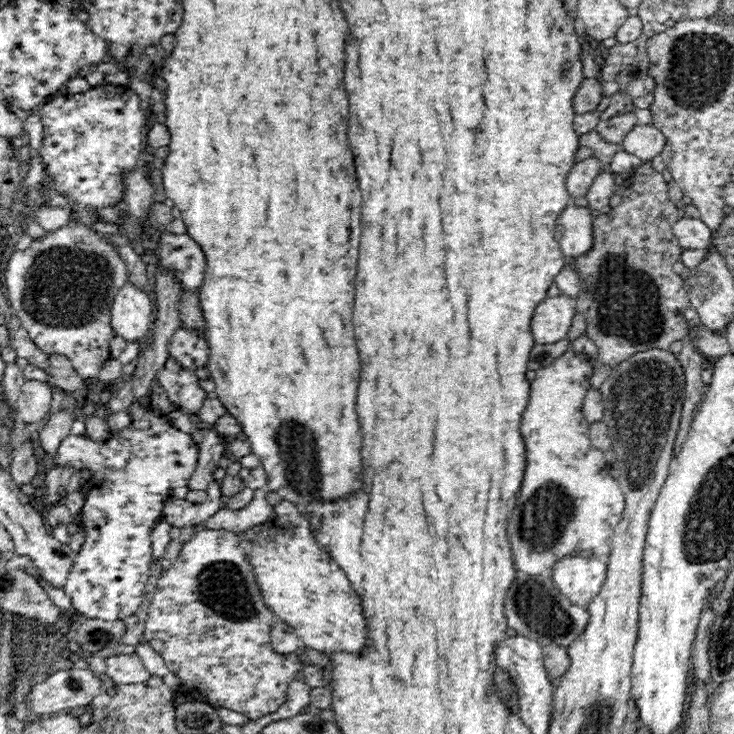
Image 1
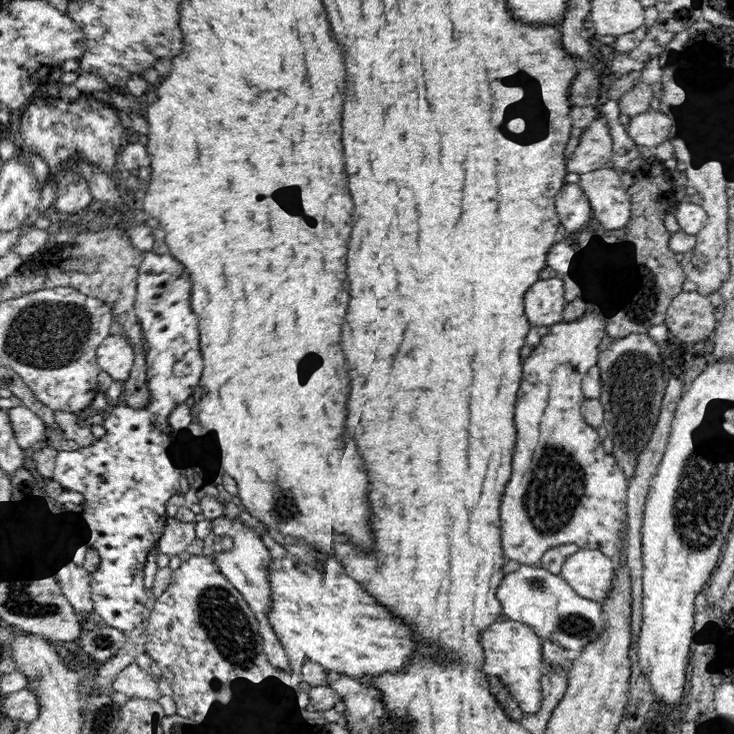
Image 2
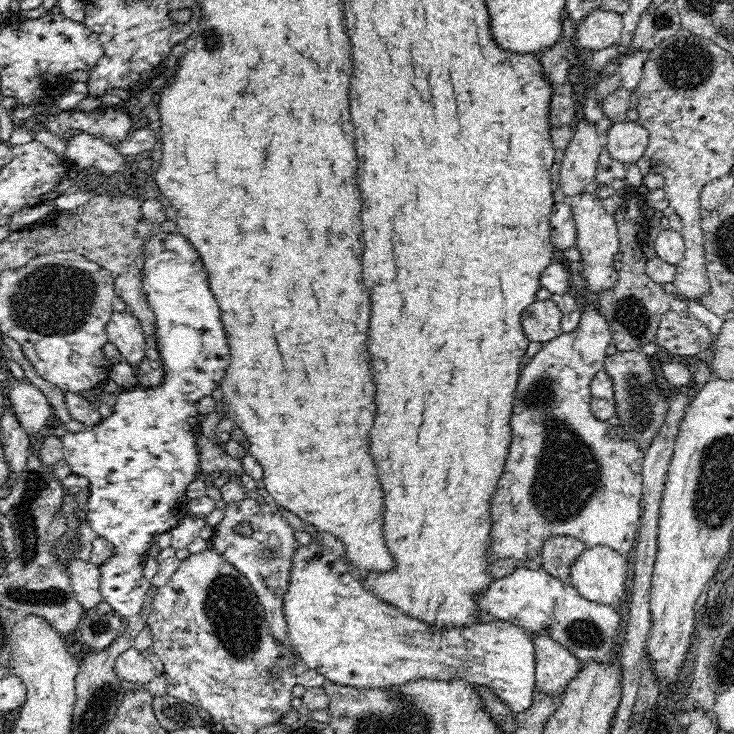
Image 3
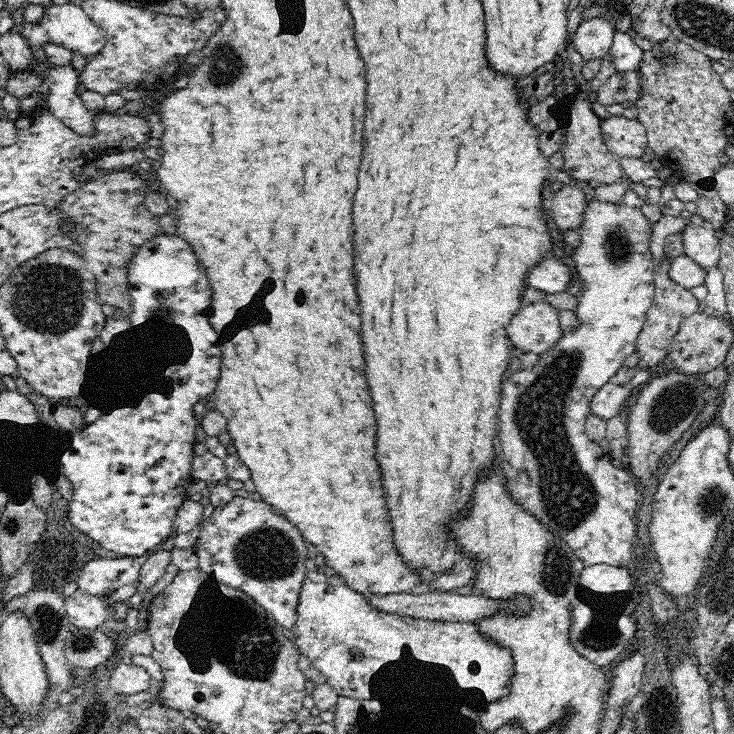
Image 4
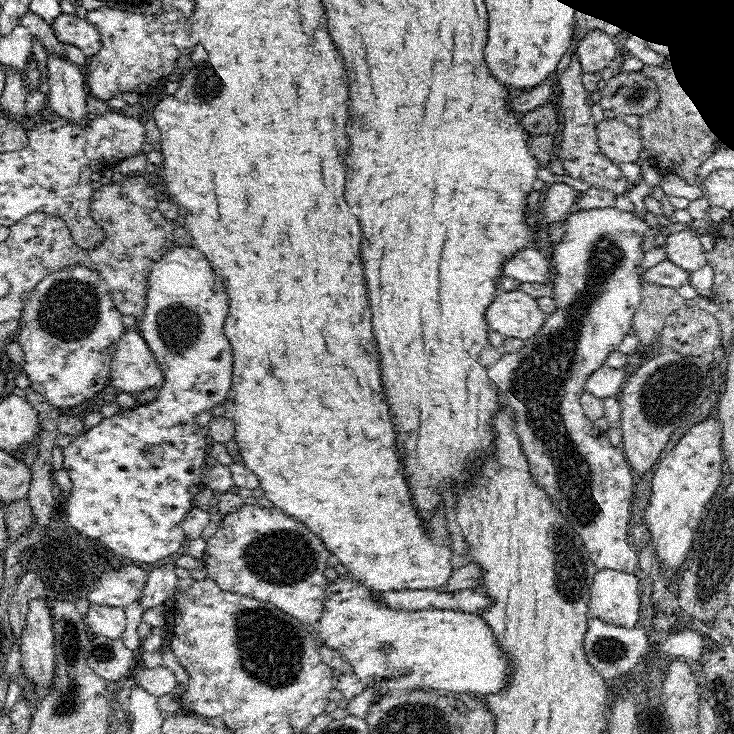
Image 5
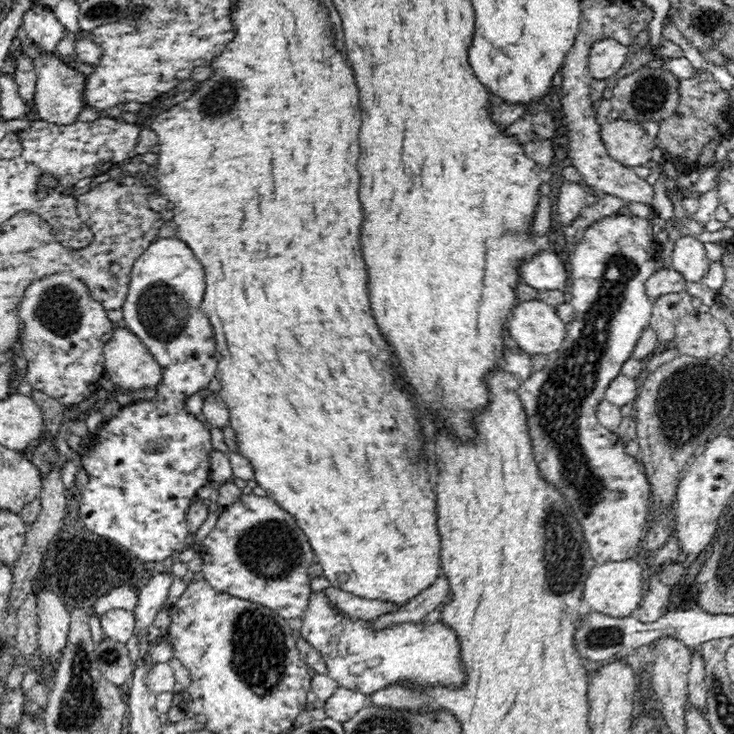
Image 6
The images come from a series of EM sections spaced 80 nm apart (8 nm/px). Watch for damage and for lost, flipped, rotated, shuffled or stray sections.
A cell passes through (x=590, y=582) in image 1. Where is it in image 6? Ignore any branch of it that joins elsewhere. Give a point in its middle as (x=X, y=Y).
(x=614, y=588)

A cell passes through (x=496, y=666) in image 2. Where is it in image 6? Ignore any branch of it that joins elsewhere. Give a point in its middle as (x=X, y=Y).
(x=366, y=661)

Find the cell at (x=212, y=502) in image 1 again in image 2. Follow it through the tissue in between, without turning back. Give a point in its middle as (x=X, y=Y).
(x=177, y=537)

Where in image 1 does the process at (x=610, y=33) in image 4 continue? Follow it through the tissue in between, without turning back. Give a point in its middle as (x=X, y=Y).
(x=601, y=15)

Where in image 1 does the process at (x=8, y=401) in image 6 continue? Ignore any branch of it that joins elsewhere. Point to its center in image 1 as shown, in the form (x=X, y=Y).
(x=36, y=399)

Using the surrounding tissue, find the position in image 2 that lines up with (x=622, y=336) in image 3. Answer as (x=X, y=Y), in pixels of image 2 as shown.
(x=624, y=319)

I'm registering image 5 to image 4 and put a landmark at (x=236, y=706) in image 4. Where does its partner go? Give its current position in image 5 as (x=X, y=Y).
(x=258, y=706)

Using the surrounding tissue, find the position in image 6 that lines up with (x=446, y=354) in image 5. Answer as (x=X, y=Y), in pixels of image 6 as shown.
(x=452, y=350)

